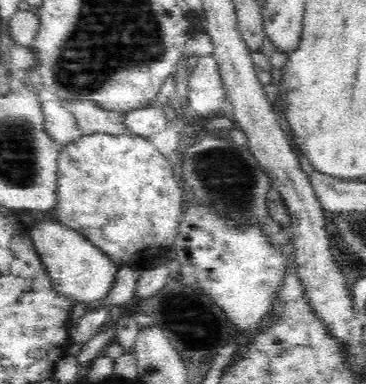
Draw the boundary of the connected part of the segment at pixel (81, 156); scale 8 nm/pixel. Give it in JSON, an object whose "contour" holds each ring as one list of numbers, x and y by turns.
{"contour":[[83,135,60,149,57,182,58,203,51,221,76,230,120,267,161,257,178,233,183,191,168,159,148,138]]}

